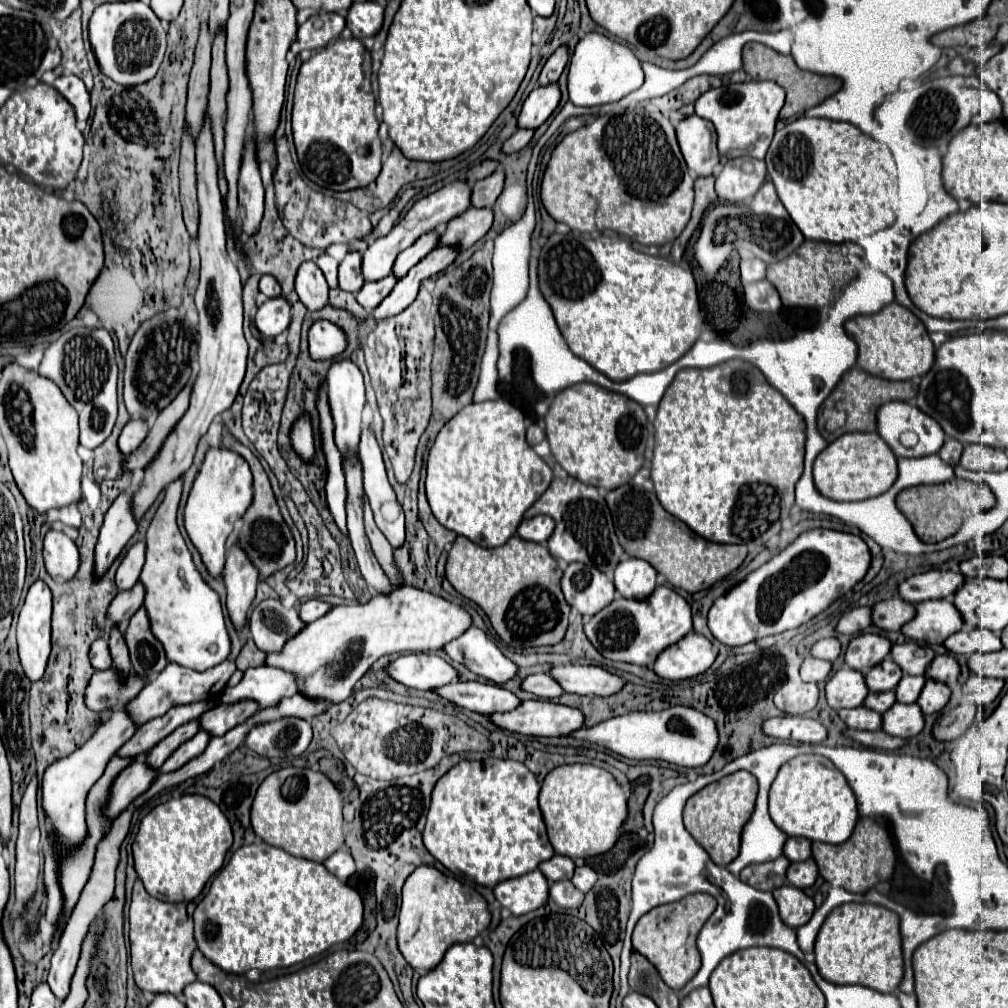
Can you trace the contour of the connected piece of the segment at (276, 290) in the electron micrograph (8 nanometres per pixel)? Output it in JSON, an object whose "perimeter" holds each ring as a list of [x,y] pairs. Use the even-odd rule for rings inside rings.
{"perimeter":[[[264,275],[262,279],[260,279],[260,291],[266,295],[266,297],[278,297],[280,295],[280,285],[278,285],[278,281],[274,279],[274,277],[270,277],[270,275]]]}

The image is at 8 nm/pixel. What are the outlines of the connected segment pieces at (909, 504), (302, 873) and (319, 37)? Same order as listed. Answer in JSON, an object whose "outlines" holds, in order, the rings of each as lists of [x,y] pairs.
{"outlines":[[[[954,477],[952,481],[946,481],[942,485],[908,487],[908,489],[904,489],[898,495],[898,501],[896,503],[898,503],[898,509],[912,523],[916,535],[924,543],[938,543],[938,541],[944,541],[944,539],[952,537],[958,531],[958,527],[962,527],[964,519],[970,513],[974,513],[976,509],[982,509],[982,511],[992,509],[994,503],[996,503],[996,499],[994,499],[994,493],[990,491],[988,485]]],[[[258,841],[258,843],[252,843],[252,845],[244,845],[240,847],[232,859],[228,861],[228,865],[214,877],[212,885],[210,885],[210,891],[206,893],[206,897],[196,905],[196,911],[194,911],[194,935],[196,935],[196,943],[198,943],[198,949],[218,967],[222,967],[224,971],[228,973],[246,973],[250,969],[260,969],[260,971],[266,971],[266,969],[274,969],[279,967],[290,967],[294,963],[300,963],[304,959],[310,959],[314,955],[320,955],[324,953],[326,949],[330,949],[332,945],[336,943],[342,943],[346,939],[350,939],[358,927],[362,925],[362,915],[364,915],[364,907],[362,907],[362,897],[356,889],[340,883],[338,879],[334,879],[334,875],[330,875],[330,871],[326,871],[326,867],[322,867],[322,863],[316,863],[316,861],[306,861],[302,857],[294,857],[290,853],[286,853],[284,849],[280,847],[272,847],[272,845],[266,845],[264,841]]],[[[320,11],[298,27],[298,37],[290,49],[298,55],[304,49],[312,51],[312,49],[326,47],[332,39],[340,37],[344,25],[346,25],[346,19],[342,15]]]]}

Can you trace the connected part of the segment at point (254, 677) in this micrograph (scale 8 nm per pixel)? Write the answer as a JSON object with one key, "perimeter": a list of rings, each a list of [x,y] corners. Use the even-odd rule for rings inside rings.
{"perimeter":[[[260,665],[246,669],[240,683],[236,687],[226,687],[218,699],[220,703],[252,699],[258,703],[258,711],[262,711],[266,707],[276,707],[284,697],[292,697],[296,691],[298,689],[290,673]]]}

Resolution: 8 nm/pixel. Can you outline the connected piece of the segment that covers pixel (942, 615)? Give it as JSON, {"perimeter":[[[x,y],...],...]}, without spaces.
{"perimeter":[[[952,599],[922,601],[916,605],[916,617],[902,627],[902,633],[918,643],[942,645],[948,635],[954,635],[964,625],[960,611]]]}

